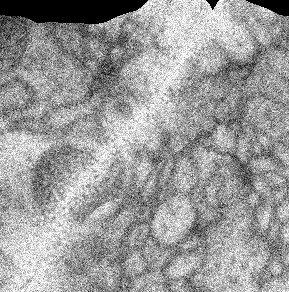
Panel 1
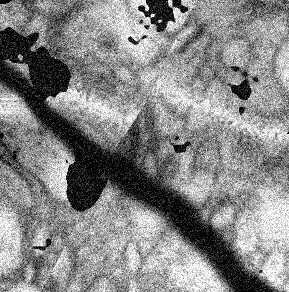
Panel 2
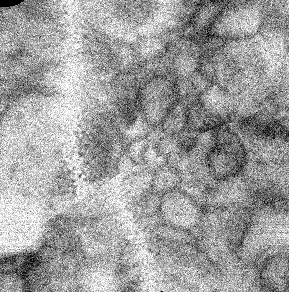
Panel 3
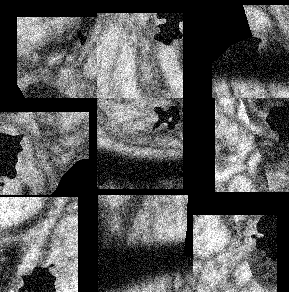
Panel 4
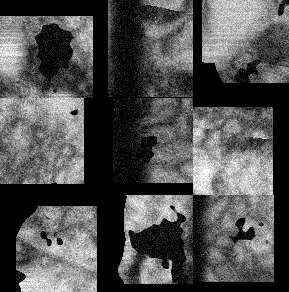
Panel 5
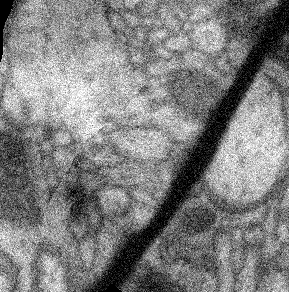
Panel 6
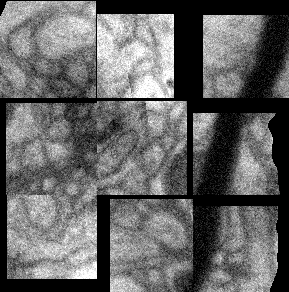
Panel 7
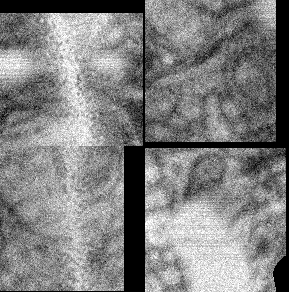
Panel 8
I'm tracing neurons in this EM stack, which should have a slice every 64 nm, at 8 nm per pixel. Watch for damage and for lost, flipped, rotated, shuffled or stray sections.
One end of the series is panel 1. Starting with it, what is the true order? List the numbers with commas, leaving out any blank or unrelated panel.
1, 7, 8, 2, 3, 4, 5, 6

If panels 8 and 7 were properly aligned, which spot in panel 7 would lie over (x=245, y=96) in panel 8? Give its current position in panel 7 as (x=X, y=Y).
(x=51, y=202)

